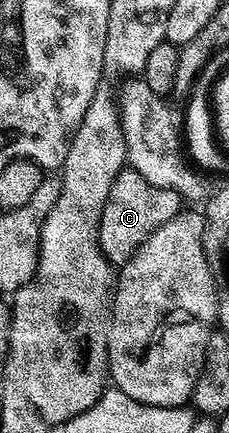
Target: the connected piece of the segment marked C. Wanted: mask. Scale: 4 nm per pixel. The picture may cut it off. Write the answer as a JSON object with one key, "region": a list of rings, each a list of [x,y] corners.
{"region":[[[123,168],[112,184],[112,190],[108,192],[104,214],[100,214],[100,250],[104,250],[111,266],[127,264],[136,250],[140,250],[140,246],[144,246],[144,242],[148,242],[148,238],[152,238],[152,234],[156,234],[156,230],[164,226],[164,222],[176,218],[183,208],[183,198],[176,194],[176,190],[152,186],[148,178],[144,178],[133,168]]]}

